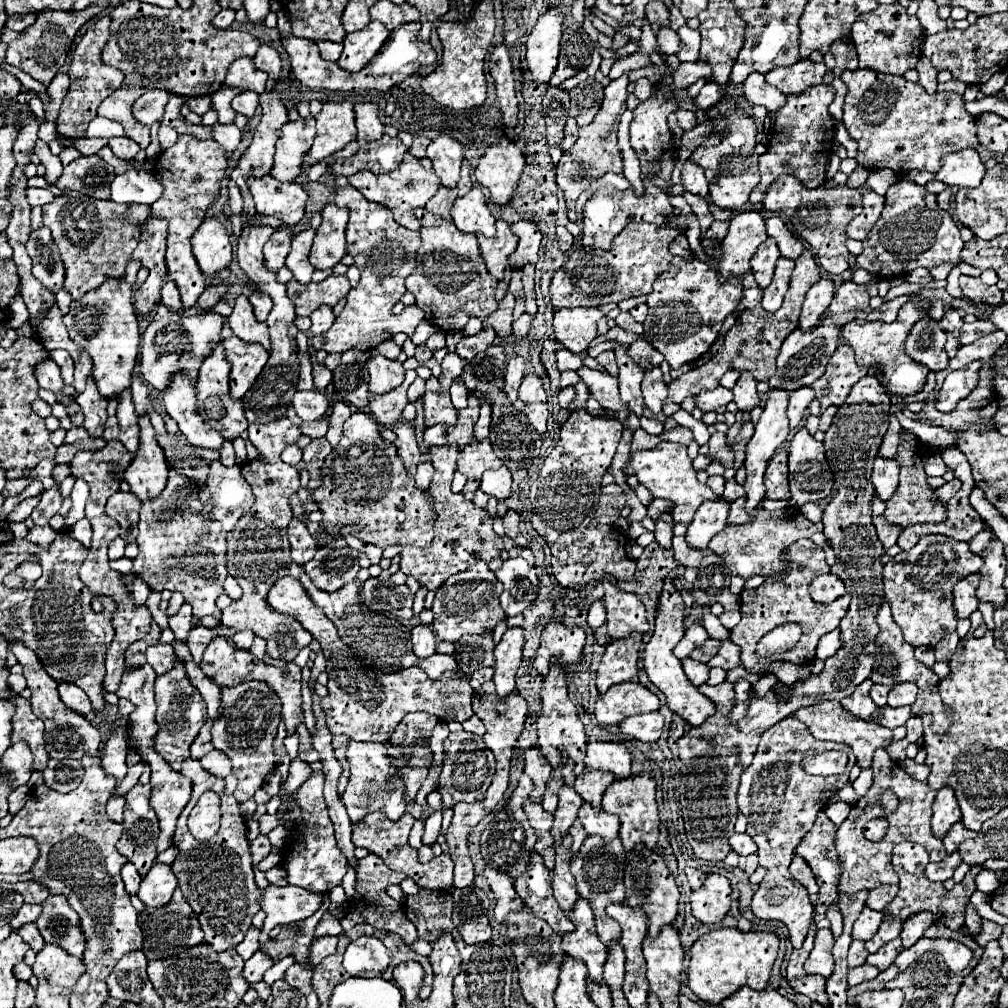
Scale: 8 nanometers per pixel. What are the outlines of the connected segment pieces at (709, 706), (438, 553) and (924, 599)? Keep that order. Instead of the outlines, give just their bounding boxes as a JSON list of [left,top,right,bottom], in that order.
[[644,580,714,726],[400,444,502,590],[884,534,984,646]]

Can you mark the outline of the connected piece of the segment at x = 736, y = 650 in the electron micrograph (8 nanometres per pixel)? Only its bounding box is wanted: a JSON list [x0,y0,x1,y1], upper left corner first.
[708,640,740,670]

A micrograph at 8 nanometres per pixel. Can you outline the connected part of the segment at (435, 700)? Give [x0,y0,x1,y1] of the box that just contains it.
[268,578,472,792]

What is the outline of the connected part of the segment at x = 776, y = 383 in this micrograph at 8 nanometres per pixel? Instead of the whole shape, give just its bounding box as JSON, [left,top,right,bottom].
[768,282,908,390]

